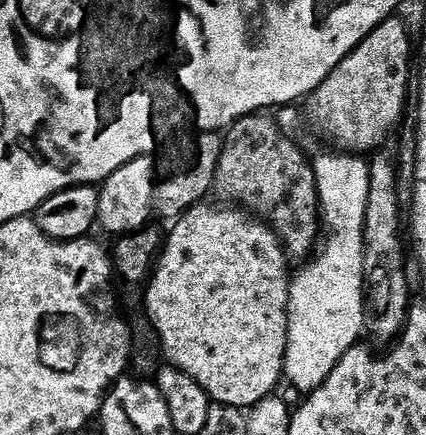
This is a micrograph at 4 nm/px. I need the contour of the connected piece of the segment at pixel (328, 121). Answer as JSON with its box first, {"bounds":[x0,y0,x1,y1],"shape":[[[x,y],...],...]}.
{"bounds":[307,17,409,153],"shape":[[[390,17],[379,21],[327,77],[310,91],[307,96],[309,102],[309,119],[317,126],[317,131],[338,152],[341,153],[373,153],[377,147],[397,127],[401,119],[401,110],[405,107],[405,86],[409,83],[409,31],[405,23],[398,17]]]}

